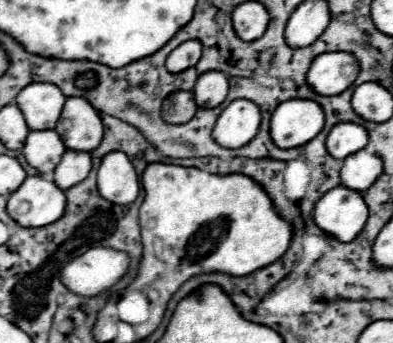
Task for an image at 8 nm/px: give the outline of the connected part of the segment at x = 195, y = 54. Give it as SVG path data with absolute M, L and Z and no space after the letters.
M185 41L179 47L175 47L167 57L167 71L169 73L181 73L201 59L201 43L199 41Z

